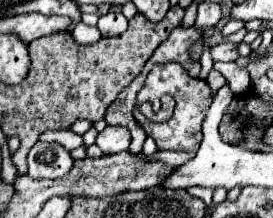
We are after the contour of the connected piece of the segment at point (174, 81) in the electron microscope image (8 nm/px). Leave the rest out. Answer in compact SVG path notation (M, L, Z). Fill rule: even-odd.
M166 62L166 64L156 64L150 74L146 76L146 84L142 88L142 92L138 92L138 102L154 102L160 100L164 94L174 96L176 100L176 108L174 108L174 116L168 122L162 124L154 124L150 120L142 120L142 112L136 108L134 110L134 118L136 122L146 130L148 136L154 138L154 142L158 144L160 150L176 150L176 152L194 152L196 146L200 146L200 138L202 138L202 120L206 116L208 106L212 104L212 96L210 96L210 86L200 80L200 78L190 78L188 72L176 64L176 62Z

